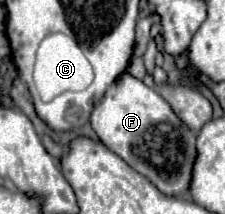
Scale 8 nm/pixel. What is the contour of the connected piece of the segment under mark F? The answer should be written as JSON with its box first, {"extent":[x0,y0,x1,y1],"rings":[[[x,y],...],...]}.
{"extent":[90,72,196,196],"rings":[[[124,72],[104,94],[100,102],[94,104],[94,110],[90,114],[90,124],[98,138],[114,152],[118,154],[128,166],[132,166],[136,172],[146,176],[160,192],[168,196],[184,196],[188,194],[188,182],[192,164],[196,158],[196,132],[186,128],[186,124],[174,114],[170,104],[152,88],[148,88],[142,80],[134,78],[130,72]]]}

